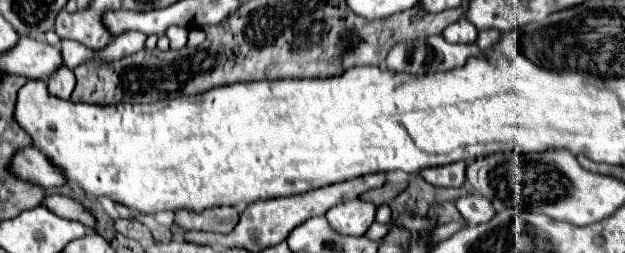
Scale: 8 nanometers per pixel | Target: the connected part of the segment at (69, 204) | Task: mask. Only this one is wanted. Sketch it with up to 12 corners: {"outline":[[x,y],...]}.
{"outline":[[55,193],[43,205],[55,215],[95,231],[97,219],[83,203]]}

